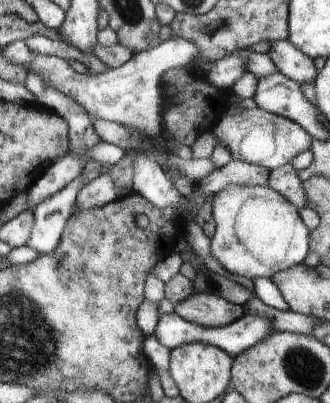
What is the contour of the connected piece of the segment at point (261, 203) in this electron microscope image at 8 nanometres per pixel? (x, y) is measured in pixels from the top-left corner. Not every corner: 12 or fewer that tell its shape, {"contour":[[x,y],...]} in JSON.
{"contour":[[268,186],[216,193],[211,255],[231,275],[303,264],[311,232]]}

